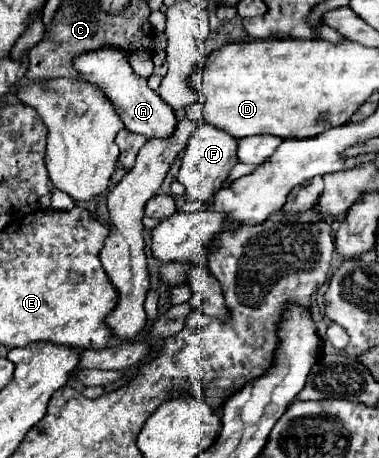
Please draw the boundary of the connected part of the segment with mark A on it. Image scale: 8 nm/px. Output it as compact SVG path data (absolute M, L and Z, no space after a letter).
M102 48L102 50L96 50L96 52L82 54L80 60L78 58L74 60L74 66L84 76L86 82L98 84L106 92L106 96L114 102L116 110L120 112L126 130L130 130L134 134L142 134L148 140L172 136L172 132L178 124L176 114L154 90L148 88L144 78L138 78L132 72L132 66L128 64L128 56L124 52L120 52L116 48Z

